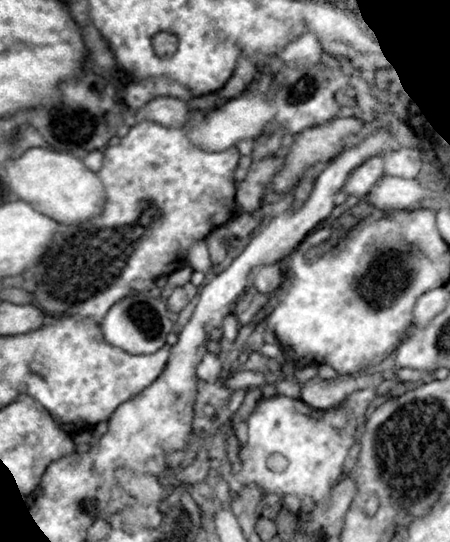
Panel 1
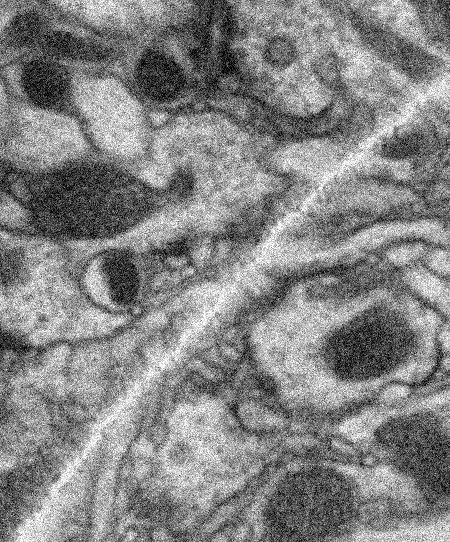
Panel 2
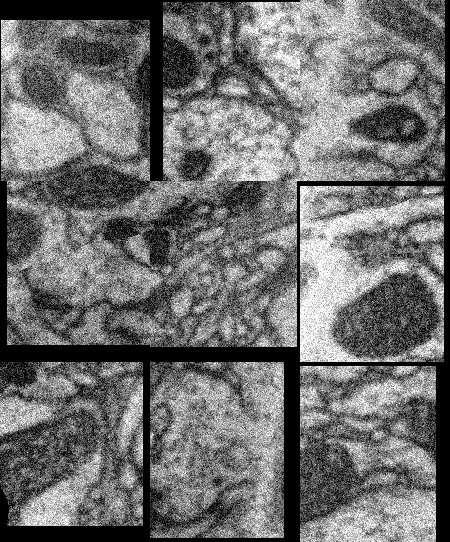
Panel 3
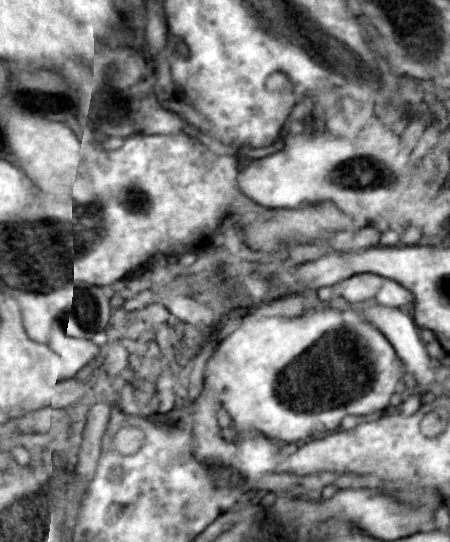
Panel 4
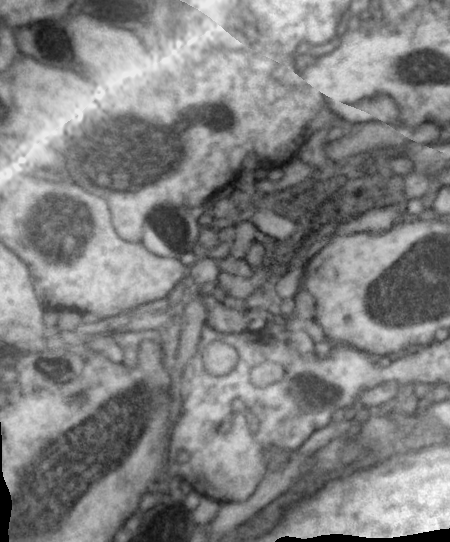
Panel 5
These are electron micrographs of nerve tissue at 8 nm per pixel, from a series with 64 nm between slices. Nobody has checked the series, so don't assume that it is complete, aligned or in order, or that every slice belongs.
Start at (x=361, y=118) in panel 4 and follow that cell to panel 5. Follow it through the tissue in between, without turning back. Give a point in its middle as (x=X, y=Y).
(x=396, y=4)

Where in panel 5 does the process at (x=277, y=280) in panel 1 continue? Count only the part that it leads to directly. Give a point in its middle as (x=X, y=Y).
(x=278, y=226)

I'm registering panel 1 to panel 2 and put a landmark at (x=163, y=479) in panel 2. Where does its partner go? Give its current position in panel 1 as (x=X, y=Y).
(x=274, y=493)

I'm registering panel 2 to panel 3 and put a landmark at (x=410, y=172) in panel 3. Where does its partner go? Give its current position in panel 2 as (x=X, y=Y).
(x=427, y=191)

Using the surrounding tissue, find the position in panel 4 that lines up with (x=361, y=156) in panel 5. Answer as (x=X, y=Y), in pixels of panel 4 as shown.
(x=274, y=241)

